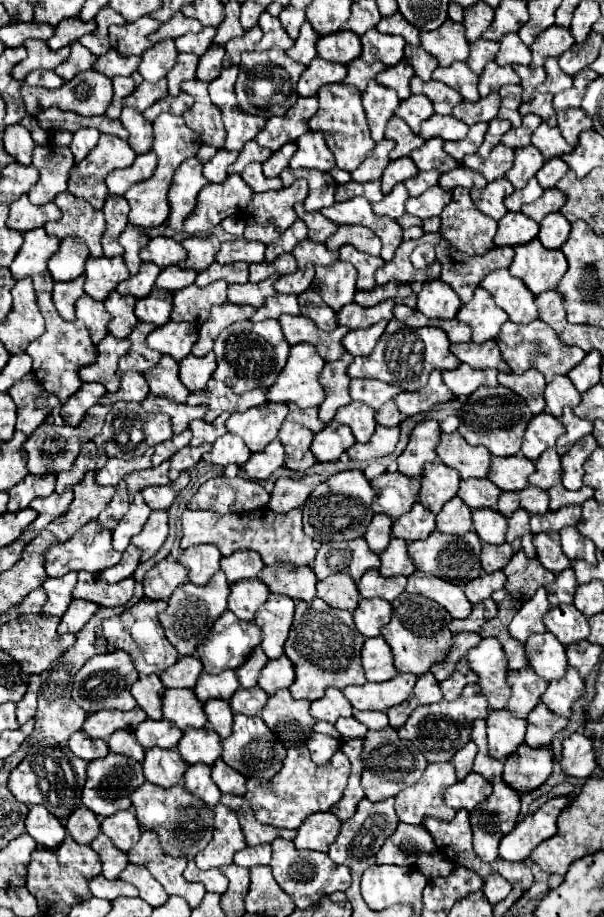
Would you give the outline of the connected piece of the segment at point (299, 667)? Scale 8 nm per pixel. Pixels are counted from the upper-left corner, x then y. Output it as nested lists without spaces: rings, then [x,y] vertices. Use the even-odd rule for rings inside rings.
[[[313,598],[311,606],[307,602],[297,602],[295,620],[285,644],[285,656],[295,666],[295,682],[289,692],[293,698],[319,700],[329,686],[343,690],[349,684],[365,684],[365,670],[361,666],[361,648],[365,636],[355,628],[353,616],[347,610],[335,610],[327,606],[321,598]]]

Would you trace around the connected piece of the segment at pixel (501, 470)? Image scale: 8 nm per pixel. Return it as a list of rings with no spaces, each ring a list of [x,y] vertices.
[[[523,454],[509,458],[493,458],[489,480],[503,492],[523,490],[527,486],[527,476],[535,470],[533,460]]]

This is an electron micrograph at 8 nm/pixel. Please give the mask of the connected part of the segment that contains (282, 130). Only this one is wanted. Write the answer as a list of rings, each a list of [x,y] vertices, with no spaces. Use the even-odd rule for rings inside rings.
[[[299,96],[295,106],[287,110],[285,116],[269,118],[265,128],[255,136],[255,140],[269,150],[279,150],[287,142],[295,142],[303,132],[309,130],[309,118],[317,112],[317,98]]]

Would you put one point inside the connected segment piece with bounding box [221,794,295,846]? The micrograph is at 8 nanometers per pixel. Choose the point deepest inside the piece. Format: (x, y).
(255, 833)

